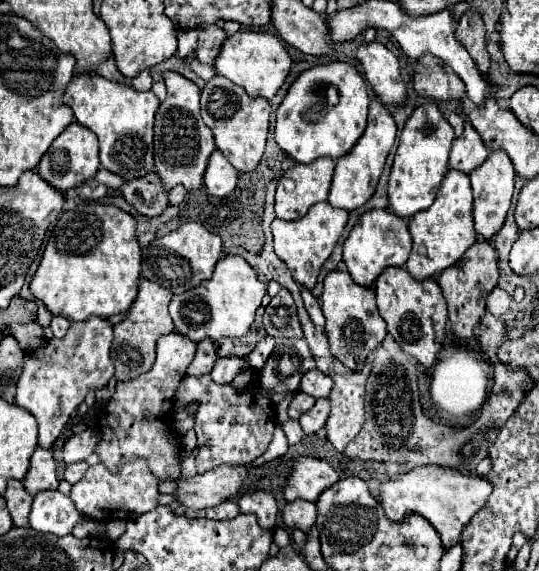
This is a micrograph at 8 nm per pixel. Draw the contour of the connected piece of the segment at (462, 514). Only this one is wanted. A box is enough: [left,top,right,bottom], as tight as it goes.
[378,466,494,548]

